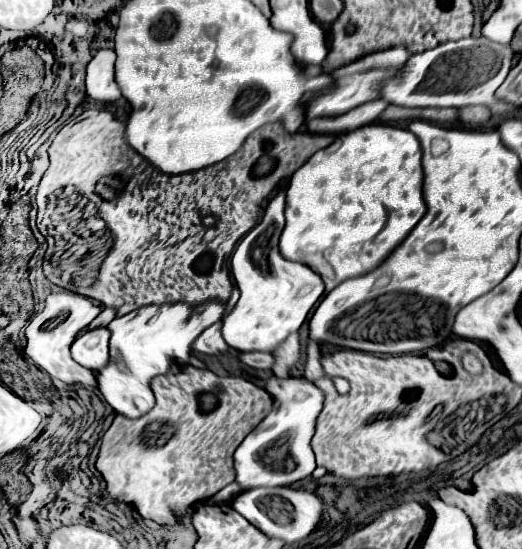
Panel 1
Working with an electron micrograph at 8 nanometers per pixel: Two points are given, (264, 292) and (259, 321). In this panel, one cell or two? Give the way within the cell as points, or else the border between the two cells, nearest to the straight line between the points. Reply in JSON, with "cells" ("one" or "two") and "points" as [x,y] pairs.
{"cells":"one","points":[[258,307]]}

